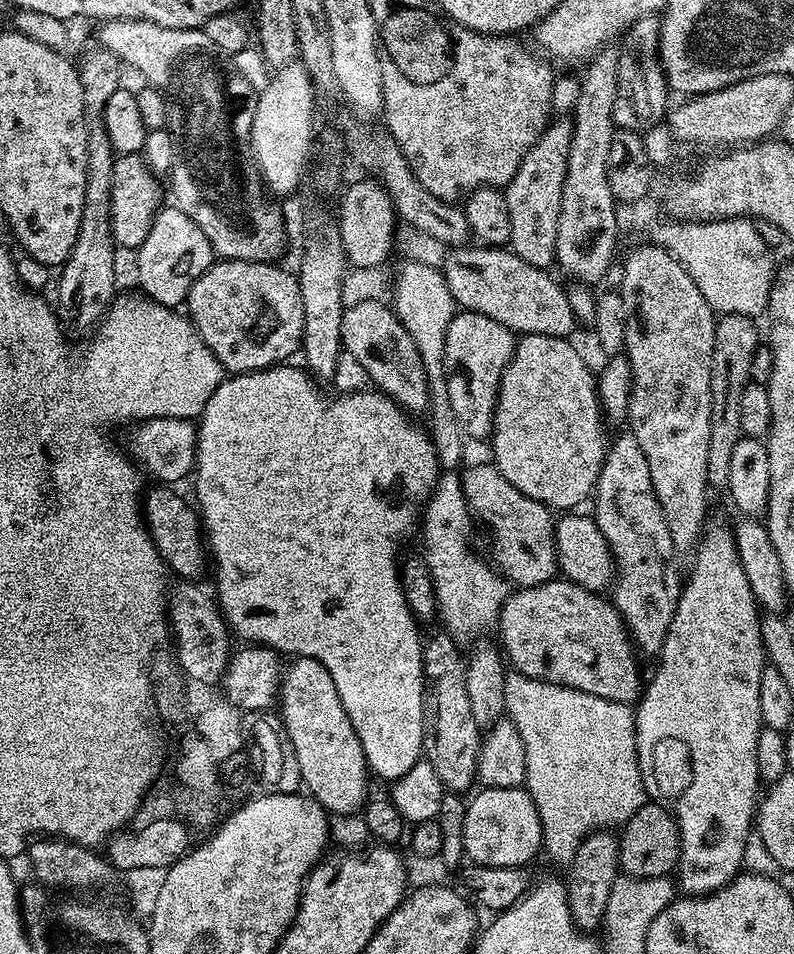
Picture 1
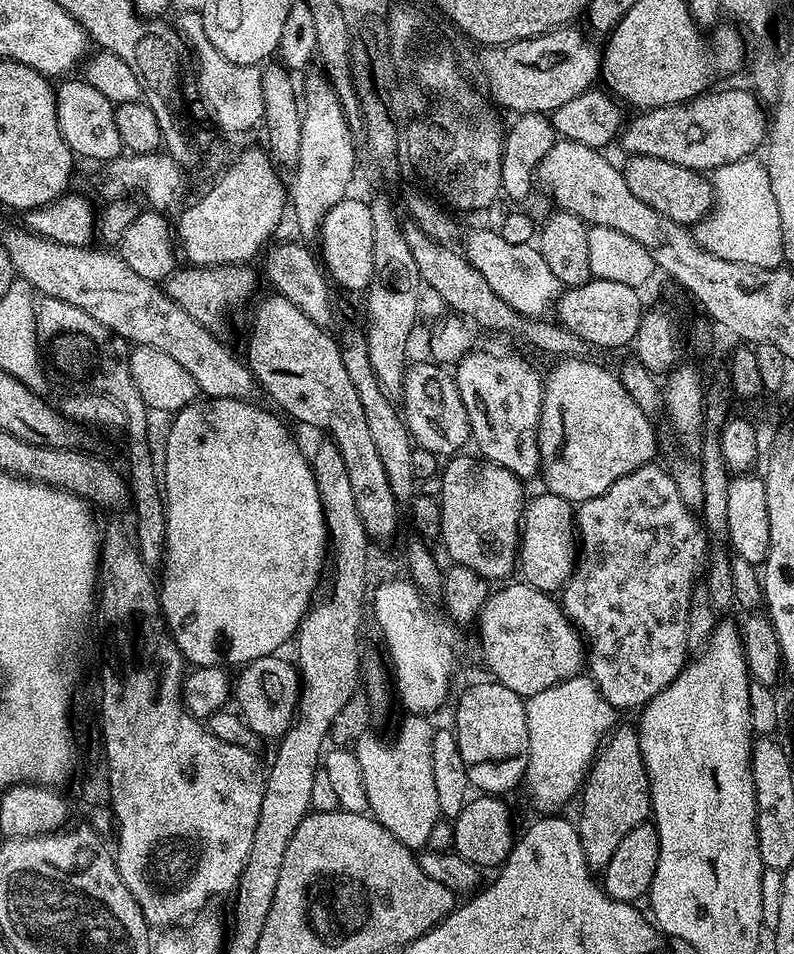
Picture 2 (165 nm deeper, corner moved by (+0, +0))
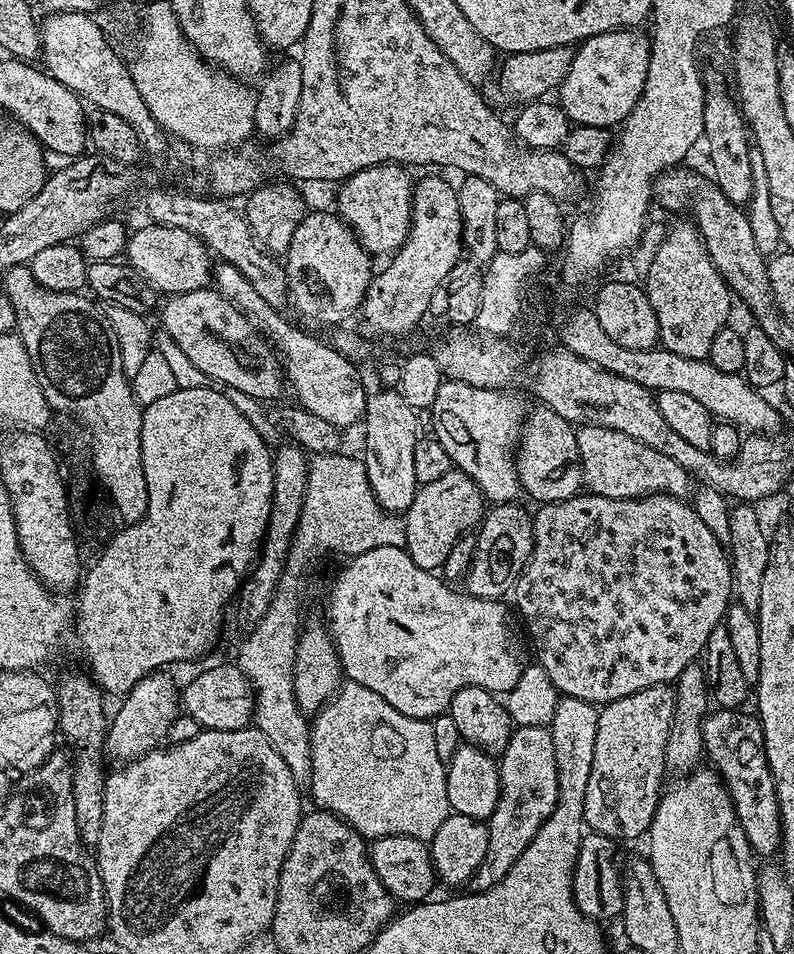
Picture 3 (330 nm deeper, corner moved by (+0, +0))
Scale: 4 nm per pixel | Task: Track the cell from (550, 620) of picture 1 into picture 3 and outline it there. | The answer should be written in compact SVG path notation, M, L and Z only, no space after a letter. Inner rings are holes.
M378 546L374 550L356 552L353 557L353 560L341 570L340 577L332 586L330 612L328 620L326 619L332 640L336 643L343 675L348 680L366 686L366 690L374 690L374 694L378 694L378 698L386 698L386 702L390 702L390 706L394 706L394 710L398 710L410 718L431 722L437 716L445 715L451 709L454 694L458 694L458 690L462 690L466 686L478 686L484 688L487 692L507 694L514 686L514 682L518 682L518 678L522 678L522 670L526 666L526 659L524 660L526 644L522 639L522 632L518 624L518 629L516 629L516 624L512 621L512 616L514 617L513 609L509 605L508 609L504 605L505 601L503 599L487 600L486 598L467 595L463 591L460 591L461 593L455 592L452 589L455 587L445 583L436 572L422 570L412 561L408 551L398 546Z

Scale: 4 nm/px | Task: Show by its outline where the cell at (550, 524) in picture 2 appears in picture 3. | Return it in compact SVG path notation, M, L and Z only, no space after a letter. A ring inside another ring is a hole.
M519 503L493 504L484 513L475 533L474 558L462 584L467 595L498 600L513 591L514 585L532 553L533 517Z

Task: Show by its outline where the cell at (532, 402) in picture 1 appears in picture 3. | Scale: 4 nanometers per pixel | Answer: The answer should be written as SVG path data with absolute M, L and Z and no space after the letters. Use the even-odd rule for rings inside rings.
M584 426L576 433L580 469L584 472L584 484L594 496L605 496L615 500L634 500L637 496L659 496L667 494L688 498L694 492L694 480L674 458L650 450L638 438L630 438L609 428Z

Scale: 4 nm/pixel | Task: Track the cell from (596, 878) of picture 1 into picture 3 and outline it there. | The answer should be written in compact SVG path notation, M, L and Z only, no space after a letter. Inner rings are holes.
M659 684L646 690L638 690L626 698L618 698L599 709L598 734L594 734L594 766L590 766L590 782L586 782L584 799L584 823L597 836L608 836L614 842L636 840L652 827L652 819L662 795L660 783L666 777L664 755L666 738L670 734L670 722L676 701L675 687Z

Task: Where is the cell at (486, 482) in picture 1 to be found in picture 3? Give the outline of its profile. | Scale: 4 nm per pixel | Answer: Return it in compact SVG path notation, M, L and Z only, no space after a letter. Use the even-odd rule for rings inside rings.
M453 470L442 474L438 482L419 485L414 502L410 502L408 511L403 513L406 534L404 548L422 570L436 572L443 569L446 554L450 554L454 542L469 530L475 529L483 520L485 511L484 495L465 472Z

